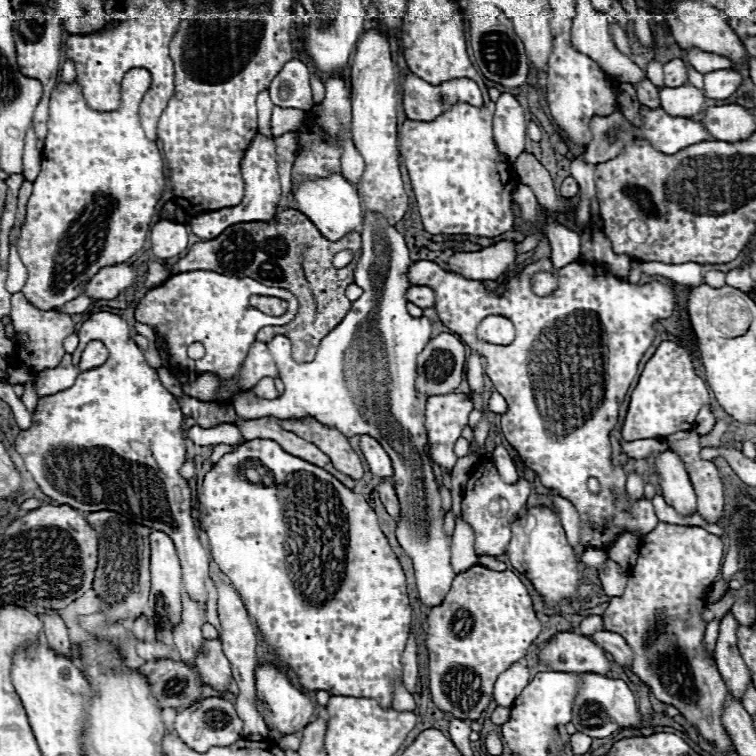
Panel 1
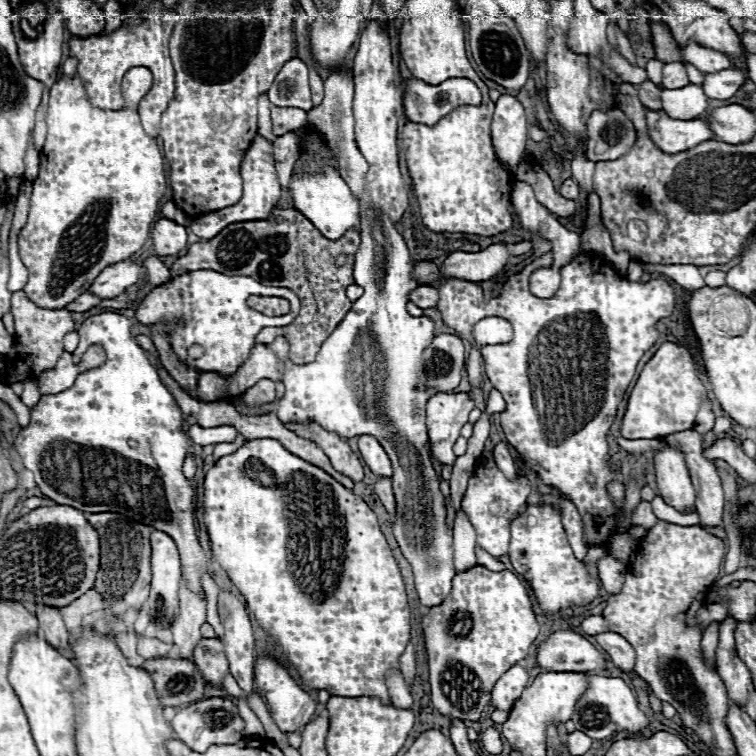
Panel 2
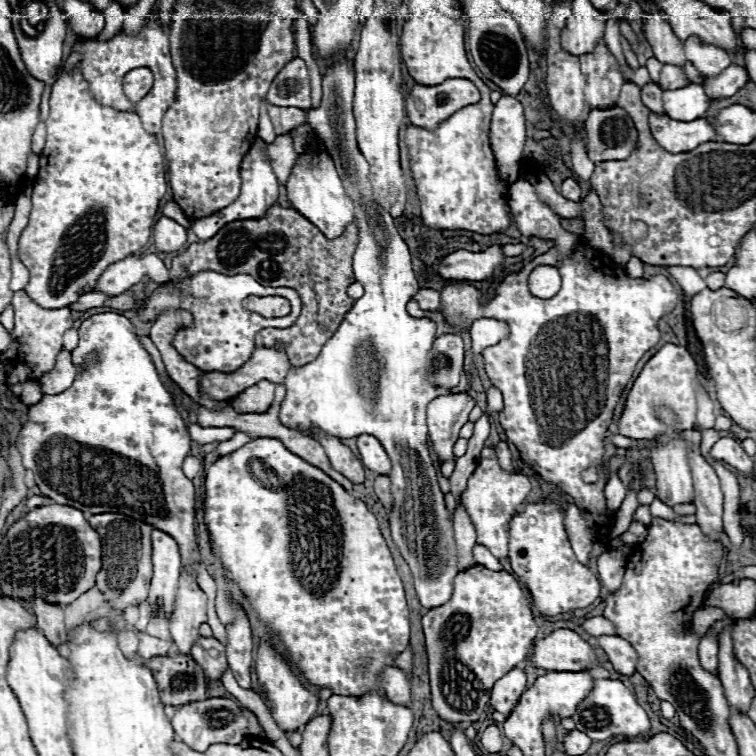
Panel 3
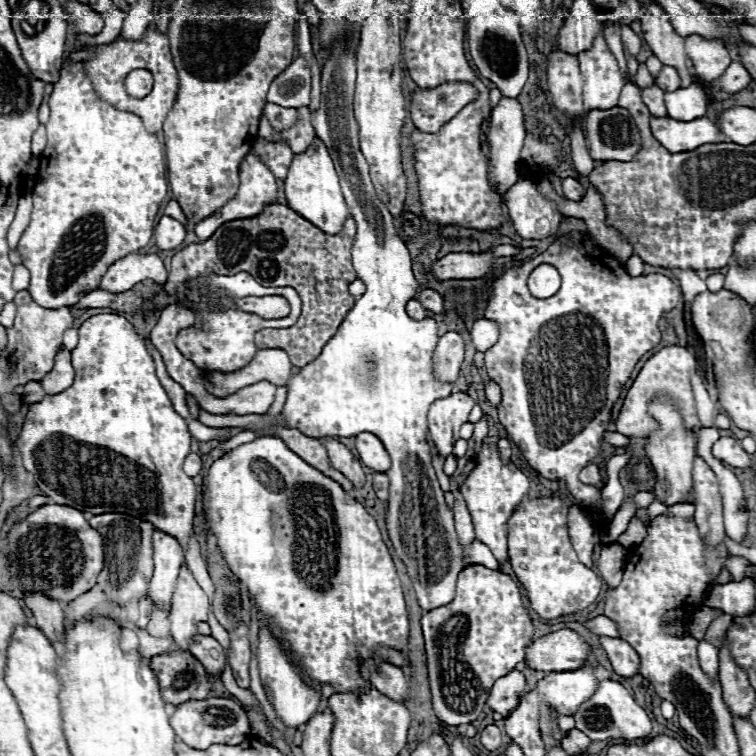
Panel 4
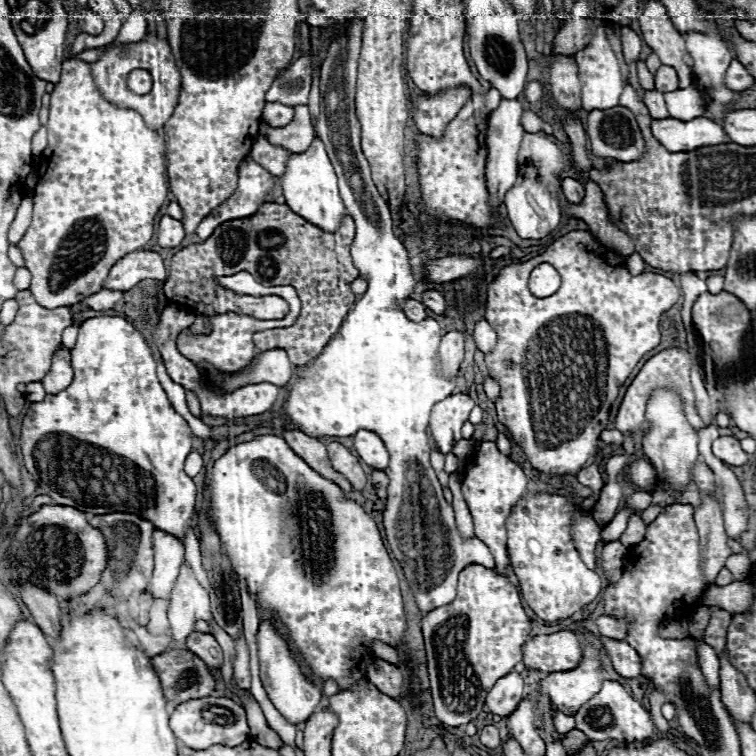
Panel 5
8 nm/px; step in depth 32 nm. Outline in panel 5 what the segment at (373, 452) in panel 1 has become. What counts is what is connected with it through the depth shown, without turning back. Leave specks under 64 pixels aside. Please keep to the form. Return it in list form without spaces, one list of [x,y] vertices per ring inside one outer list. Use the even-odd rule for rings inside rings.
[[[360,430],[354,436],[354,448],[358,450],[358,454],[360,454],[360,458],[366,466],[376,468],[376,470],[386,470],[388,468],[390,460],[388,460],[386,446],[374,432]]]

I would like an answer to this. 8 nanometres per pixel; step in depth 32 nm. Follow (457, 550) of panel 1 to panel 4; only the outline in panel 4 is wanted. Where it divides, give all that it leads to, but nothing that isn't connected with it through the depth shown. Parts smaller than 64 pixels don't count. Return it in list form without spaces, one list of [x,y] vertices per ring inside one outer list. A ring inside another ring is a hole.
[[[452,490],[452,492],[456,496],[456,502],[454,502],[454,524],[456,524],[458,542],[460,542],[460,546],[468,546],[468,544],[472,544],[472,540],[476,540],[472,518],[470,518],[470,514],[466,510],[466,504],[464,504],[460,492],[458,490]]]

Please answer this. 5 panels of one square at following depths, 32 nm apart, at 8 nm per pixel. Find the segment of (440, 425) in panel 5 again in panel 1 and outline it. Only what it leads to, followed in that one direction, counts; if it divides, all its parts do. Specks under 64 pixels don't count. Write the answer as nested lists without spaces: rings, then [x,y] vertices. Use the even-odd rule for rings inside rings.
[[[440,394],[426,402],[426,432],[428,454],[434,464],[444,470],[456,466],[454,444],[468,426],[468,414],[472,412],[472,400],[466,394]]]

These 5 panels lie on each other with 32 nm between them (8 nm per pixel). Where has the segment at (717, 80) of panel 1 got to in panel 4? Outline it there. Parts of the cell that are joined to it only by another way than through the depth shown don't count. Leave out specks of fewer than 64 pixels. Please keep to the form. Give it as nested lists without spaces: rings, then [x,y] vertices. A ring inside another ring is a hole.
[[[732,62],[726,70],[724,70],[724,76],[720,76],[720,80],[716,80],[716,84],[708,84],[706,88],[706,94],[712,96],[712,92],[728,92],[728,94],[736,94],[740,92],[742,88],[746,88],[748,84],[752,82],[748,70],[738,64],[738,62]]]

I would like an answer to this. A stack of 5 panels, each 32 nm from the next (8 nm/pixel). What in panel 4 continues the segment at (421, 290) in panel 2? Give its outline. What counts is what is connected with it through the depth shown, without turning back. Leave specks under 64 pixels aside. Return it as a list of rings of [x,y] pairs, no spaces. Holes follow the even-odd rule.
[[[422,290],[416,300],[420,300],[420,304],[422,304],[426,310],[432,310],[432,312],[436,312],[436,314],[444,312],[442,296],[440,296],[436,290]]]

